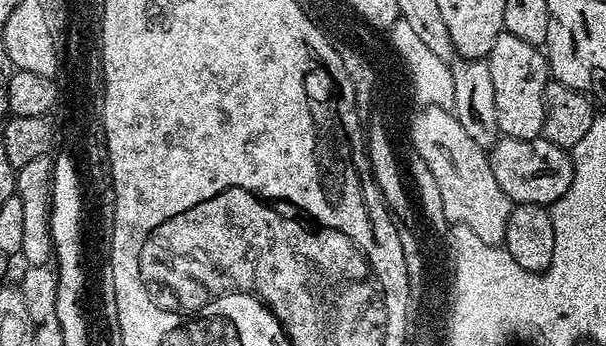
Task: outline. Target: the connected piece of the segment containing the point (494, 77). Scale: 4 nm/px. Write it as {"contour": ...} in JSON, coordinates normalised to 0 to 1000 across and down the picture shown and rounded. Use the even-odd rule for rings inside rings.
{"contour":[[[830,90],[804,156],[807,225],[814,234],[814,303],[820,321],[825,393],[840,402],[886,402],[899,361],[899,257],[906,237],[901,156],[884,127],[860,118],[847,95]]]}

